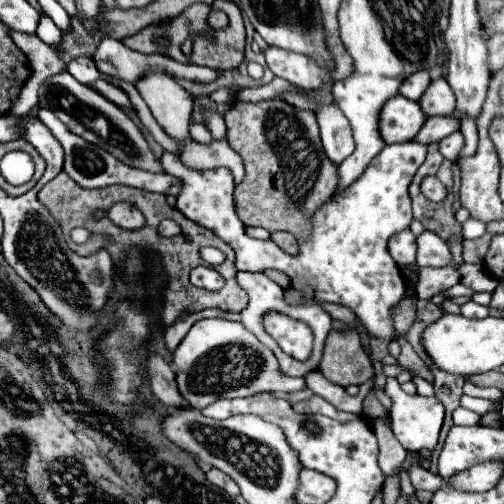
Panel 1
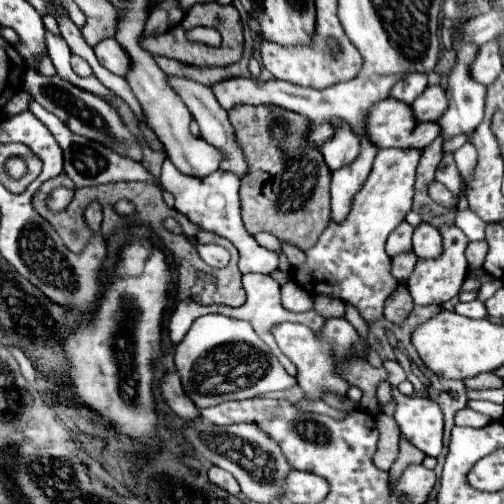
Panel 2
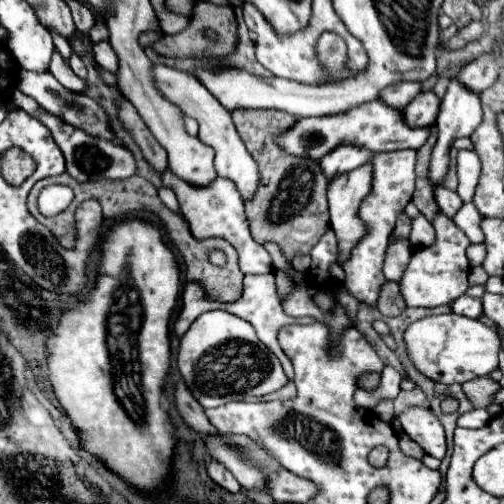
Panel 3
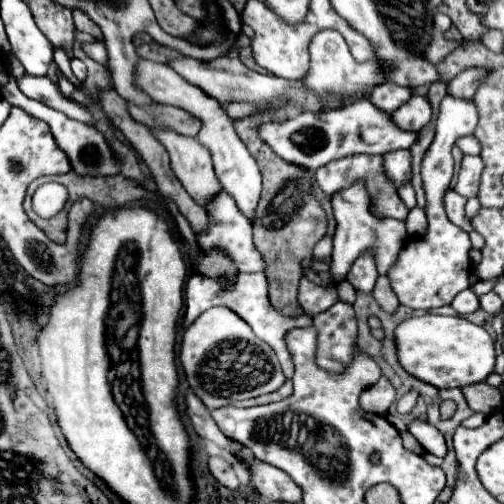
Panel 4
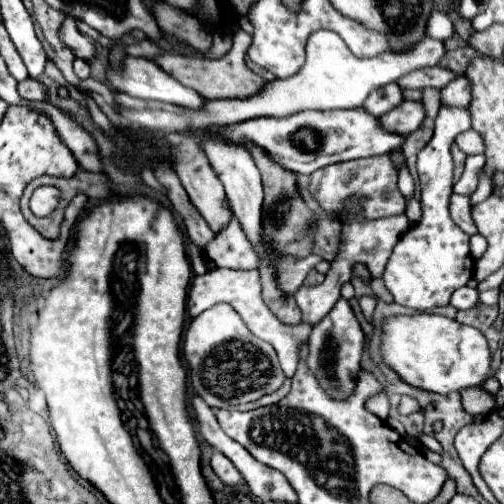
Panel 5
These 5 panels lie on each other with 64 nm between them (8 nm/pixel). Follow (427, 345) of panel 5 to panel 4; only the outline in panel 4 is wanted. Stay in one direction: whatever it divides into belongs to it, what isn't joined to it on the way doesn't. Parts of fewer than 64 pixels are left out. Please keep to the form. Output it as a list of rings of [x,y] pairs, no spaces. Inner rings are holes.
[[[426,314],[404,320],[396,328],[396,346],[404,370],[436,388],[462,388],[482,382],[492,374],[496,364],[492,336],[484,328],[478,328],[478,324],[460,316]]]

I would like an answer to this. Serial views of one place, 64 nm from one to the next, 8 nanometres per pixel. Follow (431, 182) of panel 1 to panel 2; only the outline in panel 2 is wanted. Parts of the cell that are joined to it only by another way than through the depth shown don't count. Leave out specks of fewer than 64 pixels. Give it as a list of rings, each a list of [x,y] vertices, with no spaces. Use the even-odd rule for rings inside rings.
[[[436,180],[428,184],[428,196],[442,206],[456,206],[456,202],[458,202],[458,198],[444,184],[440,184]]]

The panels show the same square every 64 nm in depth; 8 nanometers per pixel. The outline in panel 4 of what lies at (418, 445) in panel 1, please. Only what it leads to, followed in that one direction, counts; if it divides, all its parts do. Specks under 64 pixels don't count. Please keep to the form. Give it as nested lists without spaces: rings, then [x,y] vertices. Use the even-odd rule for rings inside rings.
[[[414,418],[410,422],[410,434],[422,444],[422,448],[434,456],[440,456],[444,458],[446,456],[446,440],[444,440],[444,434],[434,426],[430,424],[428,420],[422,420],[422,418]]]

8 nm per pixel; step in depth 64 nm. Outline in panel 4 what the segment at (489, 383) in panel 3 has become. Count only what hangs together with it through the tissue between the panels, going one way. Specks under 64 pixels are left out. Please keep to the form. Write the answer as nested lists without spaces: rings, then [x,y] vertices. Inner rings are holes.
[[[476,382],[476,384],[470,384],[470,386],[464,386],[462,388],[464,396],[466,396],[466,402],[468,406],[474,410],[474,412],[484,412],[484,414],[490,414],[494,412],[500,402],[502,402],[502,396],[500,396],[500,390],[486,384],[486,382]]]

